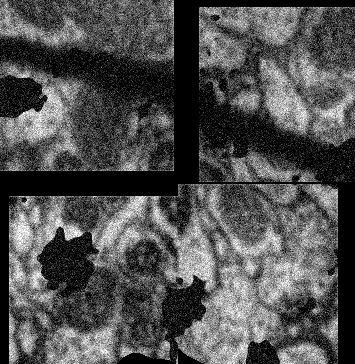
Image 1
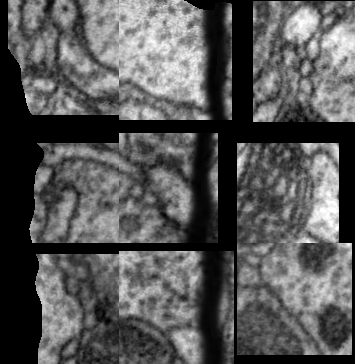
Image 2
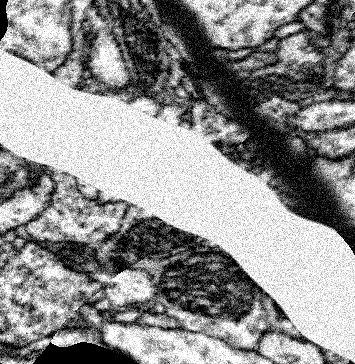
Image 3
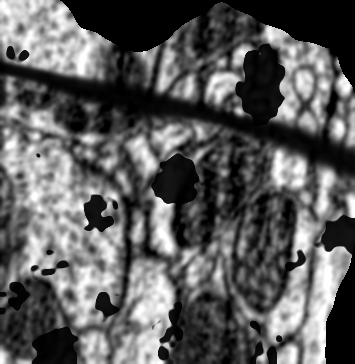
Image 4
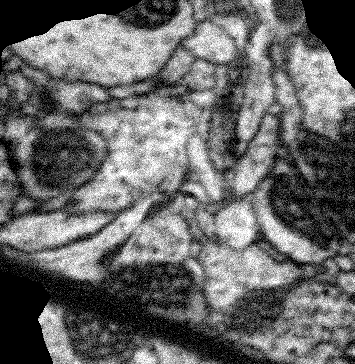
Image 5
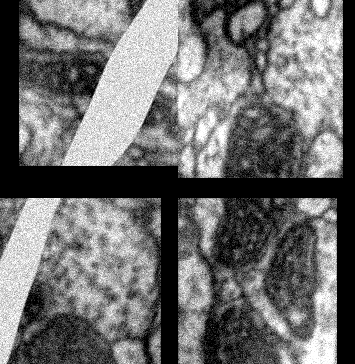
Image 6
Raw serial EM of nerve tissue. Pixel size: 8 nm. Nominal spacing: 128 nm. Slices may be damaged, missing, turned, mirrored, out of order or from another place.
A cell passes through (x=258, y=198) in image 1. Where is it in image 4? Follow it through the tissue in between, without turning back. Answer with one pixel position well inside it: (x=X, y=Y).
(x=26, y=334)

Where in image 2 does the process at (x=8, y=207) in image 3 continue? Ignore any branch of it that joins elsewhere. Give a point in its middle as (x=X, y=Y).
(x=298, y=27)

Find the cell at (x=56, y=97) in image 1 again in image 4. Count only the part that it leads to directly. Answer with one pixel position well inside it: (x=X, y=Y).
(x=289, y=162)

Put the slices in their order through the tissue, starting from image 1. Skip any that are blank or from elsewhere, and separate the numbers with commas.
1, 5, 3, 4, 6, 2

